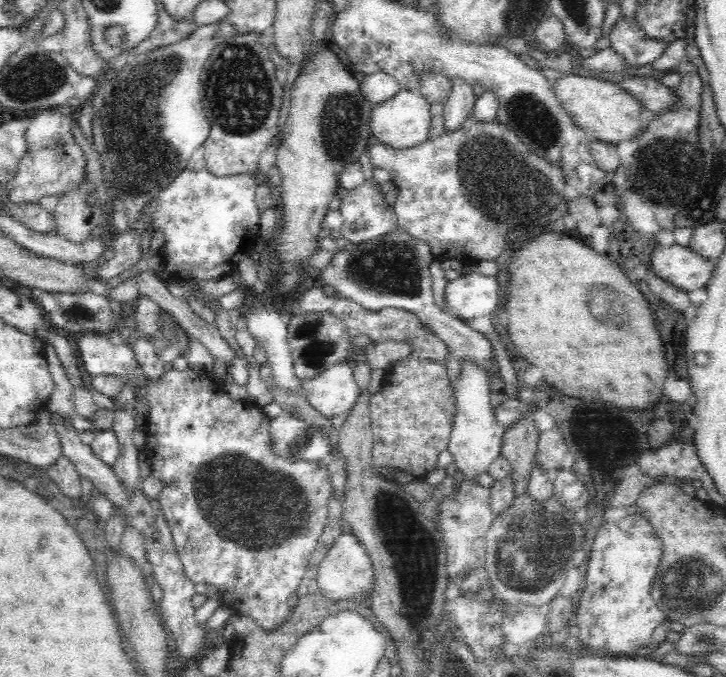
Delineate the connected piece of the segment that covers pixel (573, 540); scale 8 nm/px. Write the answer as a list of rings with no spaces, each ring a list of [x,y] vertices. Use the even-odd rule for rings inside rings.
[[[526,492],[524,496],[514,498],[506,511],[495,517],[493,526],[486,536],[485,569],[490,580],[491,598],[501,605],[524,603],[528,606],[544,606],[548,604],[549,611],[544,636],[567,629],[567,622],[572,612],[573,596],[561,596],[558,593],[566,582],[568,570],[573,568],[572,556],[575,547],[580,546],[586,535],[585,529],[579,527],[576,522],[574,513],[565,509],[567,508],[563,504],[553,498],[546,502],[534,502]]]

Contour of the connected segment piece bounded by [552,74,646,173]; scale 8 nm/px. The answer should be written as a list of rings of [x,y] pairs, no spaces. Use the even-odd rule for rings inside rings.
[[[566,74],[558,78],[552,83],[552,89],[574,125],[578,125],[578,128],[590,136],[590,152],[597,168],[606,173],[616,171],[620,165],[616,144],[632,138],[634,134],[639,136],[646,126],[640,123],[644,110],[640,101],[617,84],[576,74]]]

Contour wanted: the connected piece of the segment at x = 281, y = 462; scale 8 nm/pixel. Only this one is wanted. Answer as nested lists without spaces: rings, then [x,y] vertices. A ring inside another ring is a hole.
[[[172,369],[164,372],[156,380],[146,382],[146,399],[148,399],[148,421],[144,431],[148,437],[148,446],[150,446],[150,448],[148,447],[150,450],[148,456],[152,456],[150,458],[152,460],[150,462],[152,464],[151,474],[163,482],[157,503],[172,532],[174,547],[178,551],[178,557],[184,572],[186,572],[186,577],[192,581],[192,585],[215,586],[225,605],[229,606],[237,602],[238,614],[254,619],[260,628],[267,631],[277,629],[286,622],[291,614],[292,608],[288,605],[288,600],[293,595],[297,595],[312,554],[327,524],[328,500],[333,492],[327,457],[320,462],[306,462],[305,460],[290,462],[285,458],[275,456],[269,433],[271,419],[265,415],[262,408],[252,402],[234,401],[223,391],[221,385],[210,380],[206,371],[196,372],[191,369],[176,371]]]

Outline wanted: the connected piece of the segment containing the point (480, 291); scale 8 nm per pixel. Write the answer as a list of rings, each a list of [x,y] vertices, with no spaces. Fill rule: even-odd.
[[[480,273],[461,274],[448,281],[444,288],[445,308],[451,309],[456,317],[472,320],[496,312],[500,300],[498,279]]]

